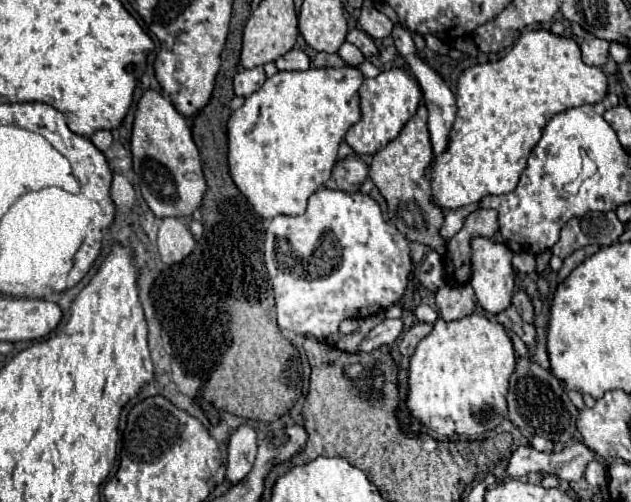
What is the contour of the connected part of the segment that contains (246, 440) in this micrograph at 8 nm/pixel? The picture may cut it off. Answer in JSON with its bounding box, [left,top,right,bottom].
[226,424,256,484]

